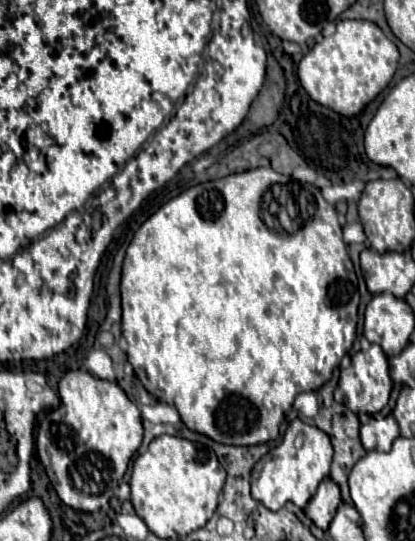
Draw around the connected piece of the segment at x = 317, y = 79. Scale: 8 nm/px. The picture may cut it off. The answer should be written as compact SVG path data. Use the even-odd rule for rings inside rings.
M364 19L338 20L335 32L323 31L324 40L316 43L298 65L298 79L306 93L320 105L352 117L358 115L394 77L398 67L398 49L384 31Z

